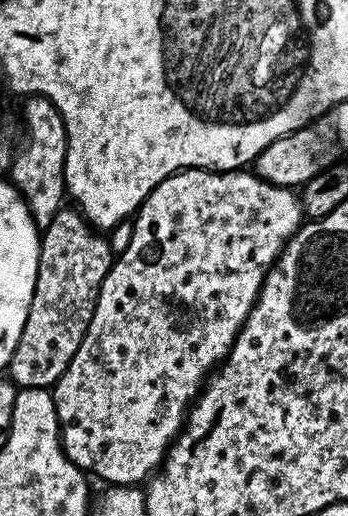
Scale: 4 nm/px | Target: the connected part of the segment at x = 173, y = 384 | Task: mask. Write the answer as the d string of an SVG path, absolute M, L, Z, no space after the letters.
M180 170L177 174L172 174L167 180L163 180L158 186L145 197L145 202L137 211L132 219L133 234L129 238L129 243L125 251L116 255L113 266L107 272L107 276L103 280L103 284L99 288L99 296L95 304L95 312L91 316L91 324L87 328L87 332L83 336L83 344L79 344L79 352L75 352L75 356L71 360L71 364L67 364L67 368L63 372L63 376L51 388L53 399L55 400L55 412L57 419L61 425L61 447L64 448L65 454L76 464L79 469L84 470L86 475L92 476L94 479L102 478L105 484L114 486L132 486L141 484L146 481L165 461L165 456L169 452L169 447L173 445L173 441L181 433L181 427L185 425L185 416L189 413L189 407L193 405L199 391L204 387L208 377L225 361L229 356L229 349L235 344L237 333L243 328L243 324L247 320L247 316L251 312L251 308L257 303L257 297L261 292L261 285L265 283L265 277L269 275L269 270L273 267L277 257L281 255L281 251L285 249L285 245L292 240L294 234L301 229L303 225L303 207L300 197L288 186L272 186L269 182L264 182L262 178L257 177L253 172L214 172L211 170Z

